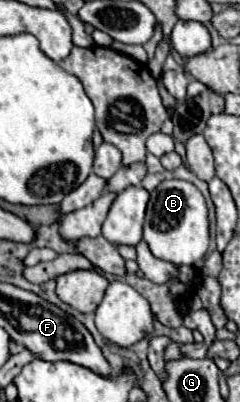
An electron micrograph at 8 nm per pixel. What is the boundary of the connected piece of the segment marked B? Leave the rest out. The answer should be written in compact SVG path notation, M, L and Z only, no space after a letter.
M179 179L163 181L159 187L155 187L147 203L143 241L149 245L151 253L159 259L171 261L175 265L199 263L209 247L207 205L201 191L193 183Z

